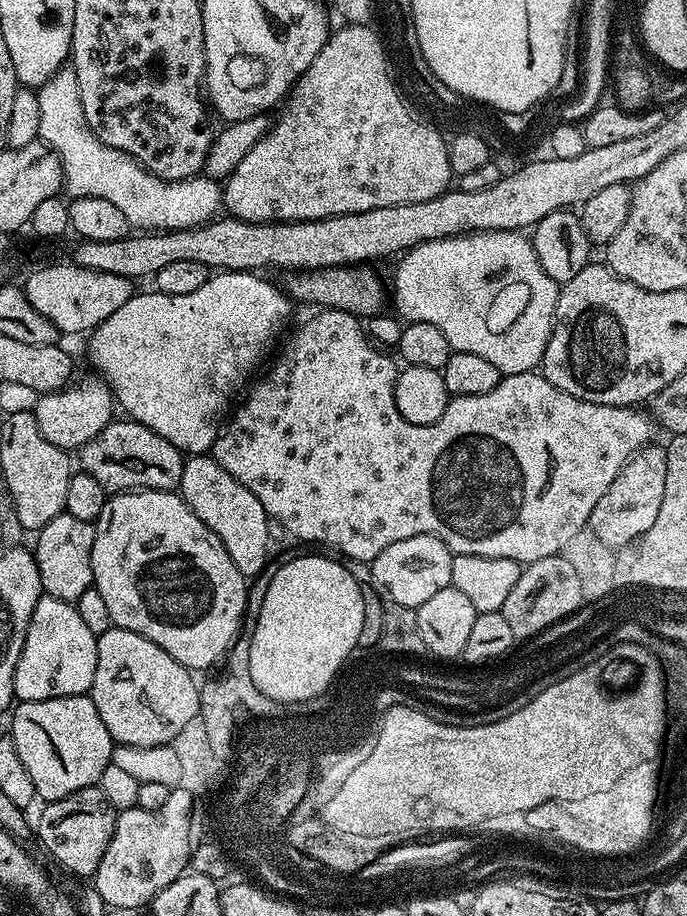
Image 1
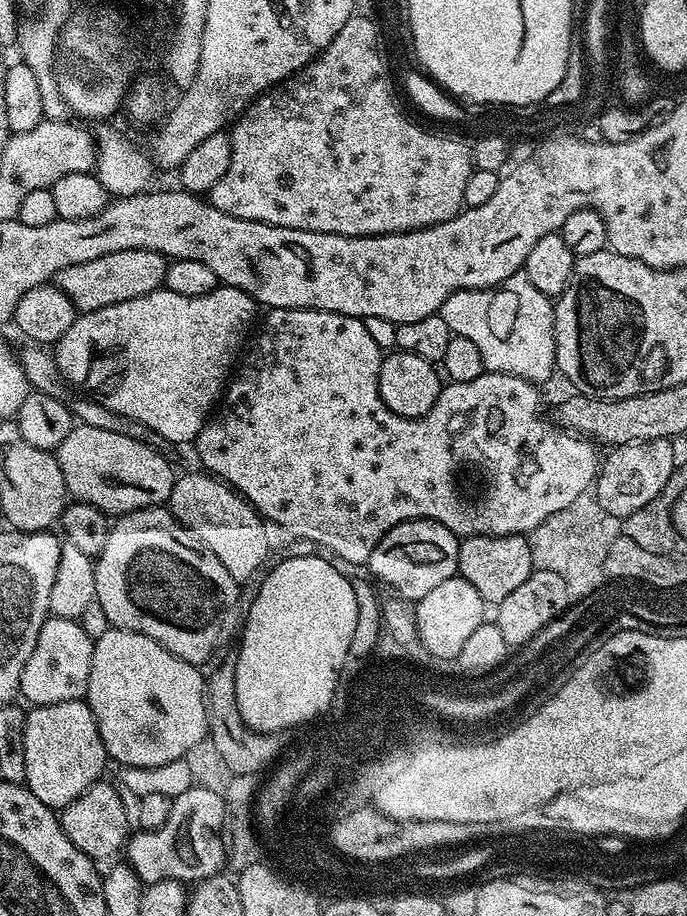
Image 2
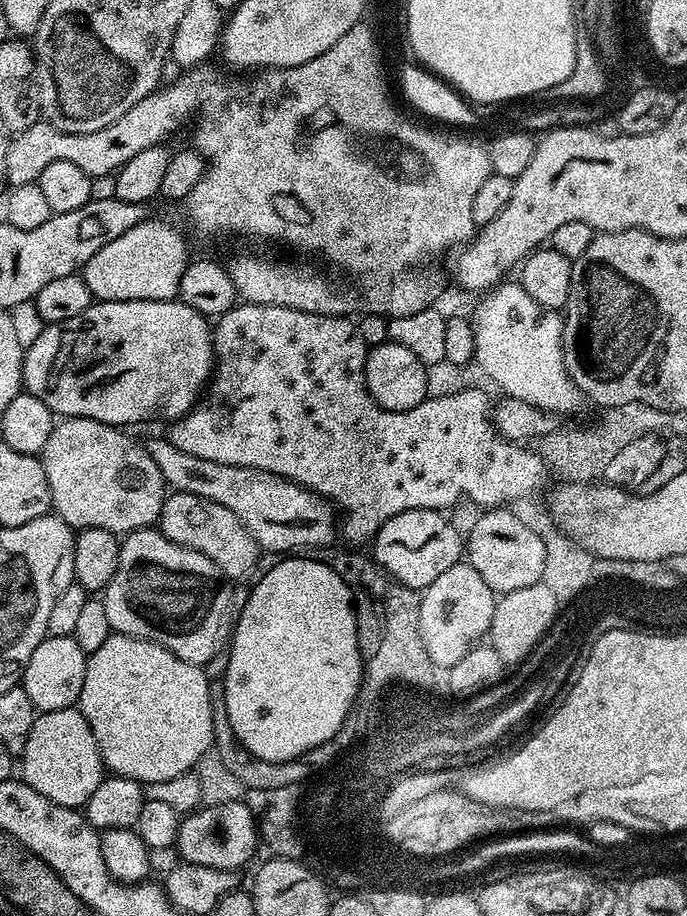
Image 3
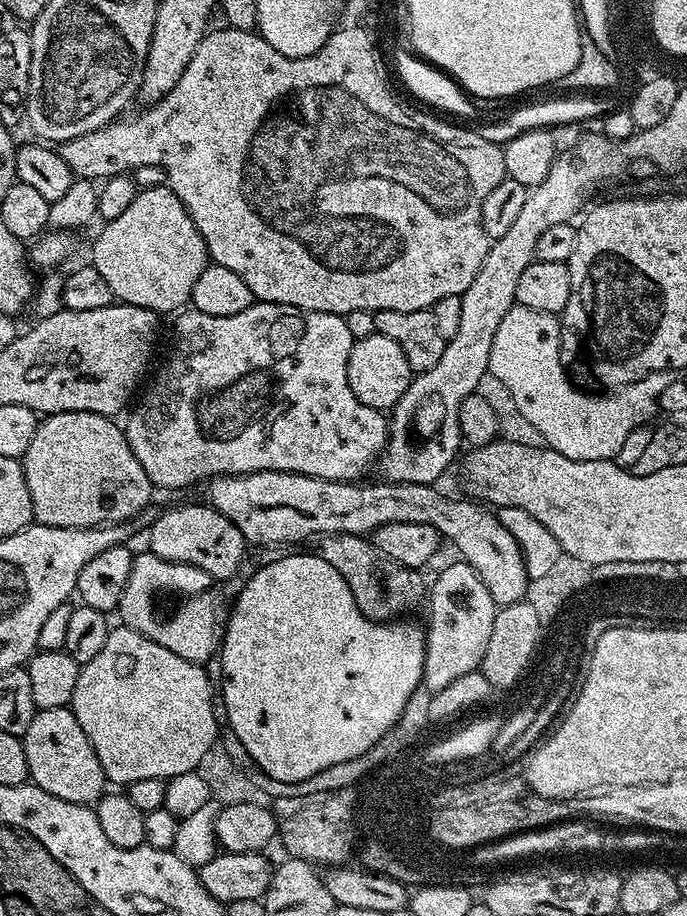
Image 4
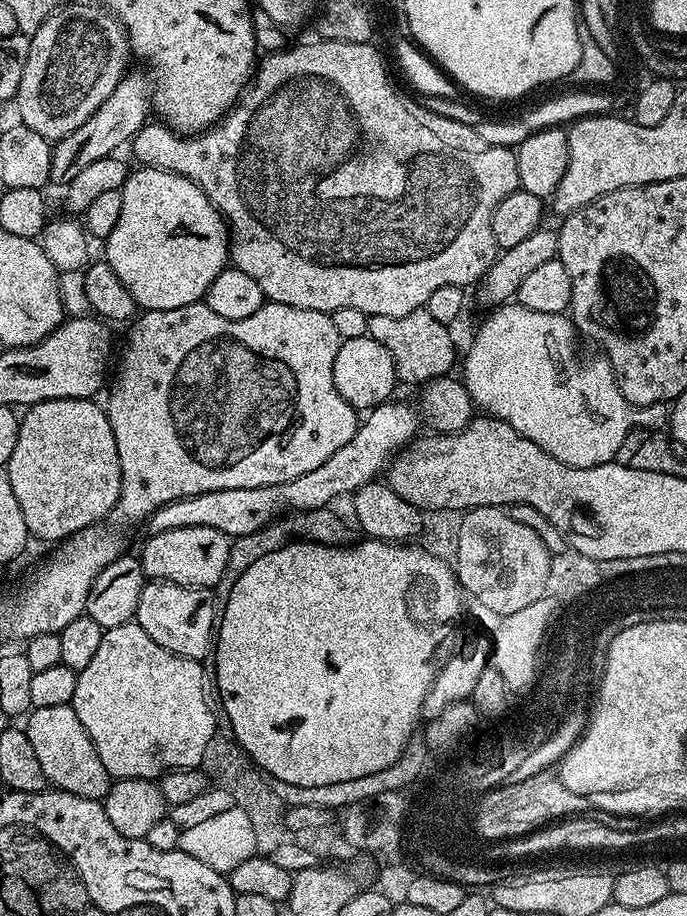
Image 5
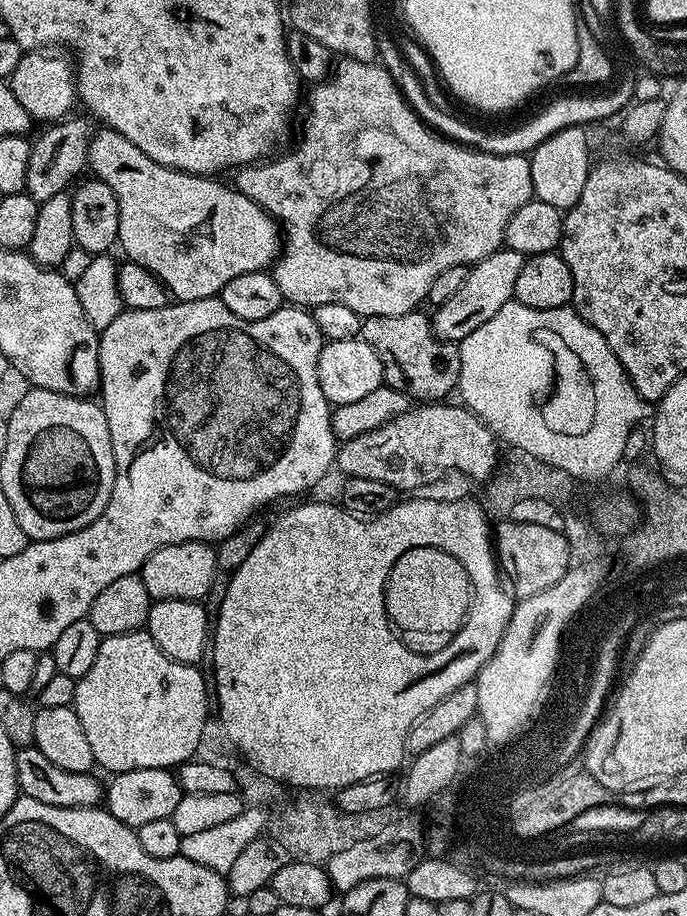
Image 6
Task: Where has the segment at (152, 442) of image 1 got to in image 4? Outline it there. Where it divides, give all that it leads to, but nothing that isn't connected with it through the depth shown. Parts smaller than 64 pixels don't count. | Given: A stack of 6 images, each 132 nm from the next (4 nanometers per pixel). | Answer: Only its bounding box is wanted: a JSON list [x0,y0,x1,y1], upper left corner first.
[22,412,154,528]

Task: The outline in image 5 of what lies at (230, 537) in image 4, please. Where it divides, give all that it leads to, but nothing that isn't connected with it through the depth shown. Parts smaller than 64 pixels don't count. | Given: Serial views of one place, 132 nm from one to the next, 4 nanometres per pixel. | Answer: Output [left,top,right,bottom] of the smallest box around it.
[138,526,232,589]

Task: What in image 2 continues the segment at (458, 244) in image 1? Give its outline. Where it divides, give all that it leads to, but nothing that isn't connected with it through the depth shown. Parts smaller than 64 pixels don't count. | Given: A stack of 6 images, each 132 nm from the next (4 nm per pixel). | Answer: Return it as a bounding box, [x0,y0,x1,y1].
[438,275,557,386]

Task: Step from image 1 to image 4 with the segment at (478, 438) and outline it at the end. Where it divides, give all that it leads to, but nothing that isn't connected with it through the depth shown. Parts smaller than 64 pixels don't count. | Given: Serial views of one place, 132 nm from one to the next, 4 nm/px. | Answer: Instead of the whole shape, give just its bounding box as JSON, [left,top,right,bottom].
[122,302,389,489]

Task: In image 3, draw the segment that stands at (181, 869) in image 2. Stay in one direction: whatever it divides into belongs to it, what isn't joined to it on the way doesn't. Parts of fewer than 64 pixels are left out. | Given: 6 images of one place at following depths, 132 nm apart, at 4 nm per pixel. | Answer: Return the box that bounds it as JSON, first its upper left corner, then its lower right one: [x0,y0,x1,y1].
[174,801,258,870]

